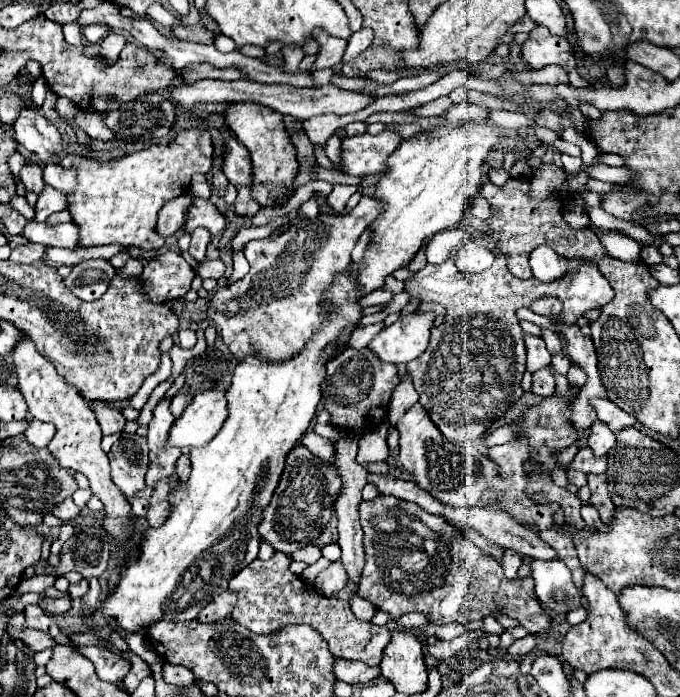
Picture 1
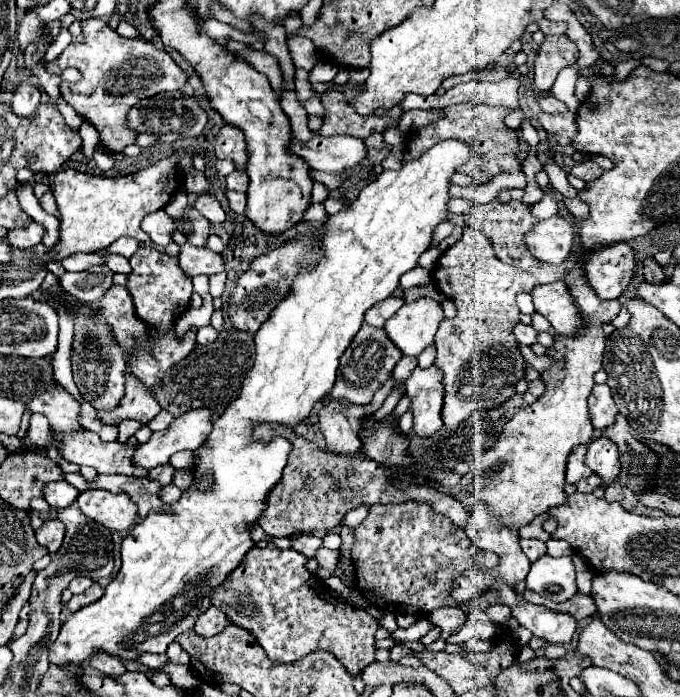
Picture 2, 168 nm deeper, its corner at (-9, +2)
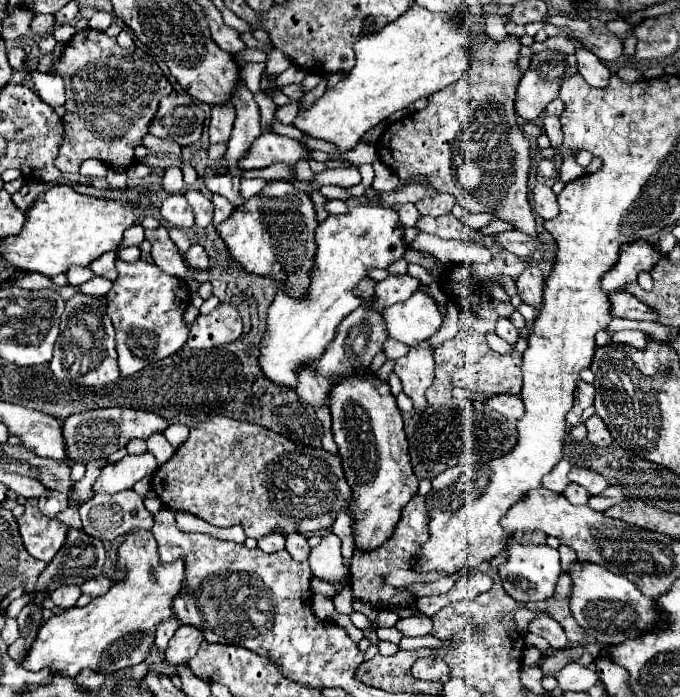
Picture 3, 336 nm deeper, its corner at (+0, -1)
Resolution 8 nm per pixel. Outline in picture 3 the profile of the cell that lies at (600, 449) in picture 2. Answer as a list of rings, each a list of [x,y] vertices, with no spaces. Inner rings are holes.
[[[572,468],[570,474],[568,474],[568,480],[572,484],[580,484],[582,488],[586,488],[590,496],[600,494],[602,490],[606,490],[610,486],[600,474],[592,472],[592,470],[586,470],[586,468]]]

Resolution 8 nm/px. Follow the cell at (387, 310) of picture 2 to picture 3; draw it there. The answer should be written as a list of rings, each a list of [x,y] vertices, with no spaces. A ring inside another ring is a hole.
[[[398,274],[398,276],[388,276],[386,280],[376,284],[376,310],[384,310],[396,302],[404,302],[406,298],[410,298],[412,292],[416,292],[420,288],[420,280],[410,276],[410,274]]]

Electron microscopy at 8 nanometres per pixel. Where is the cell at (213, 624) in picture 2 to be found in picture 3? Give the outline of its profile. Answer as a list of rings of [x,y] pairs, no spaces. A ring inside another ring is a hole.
[[[180,626],[172,636],[166,650],[166,664],[170,666],[186,666],[188,660],[196,654],[204,636],[194,626]]]

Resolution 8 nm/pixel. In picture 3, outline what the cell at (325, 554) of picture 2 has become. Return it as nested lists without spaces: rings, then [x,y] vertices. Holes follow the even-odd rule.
[[[288,534],[286,536],[286,550],[292,554],[294,560],[308,560],[308,552],[310,552],[310,546],[306,542],[306,536],[302,534]]]

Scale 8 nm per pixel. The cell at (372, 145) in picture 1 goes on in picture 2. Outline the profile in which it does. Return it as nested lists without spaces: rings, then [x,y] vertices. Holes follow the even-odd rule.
[[[313,135],[309,143],[293,139],[291,151],[303,157],[311,165],[311,169],[329,173],[353,169],[367,157],[365,141],[349,135],[337,135],[337,137]]]

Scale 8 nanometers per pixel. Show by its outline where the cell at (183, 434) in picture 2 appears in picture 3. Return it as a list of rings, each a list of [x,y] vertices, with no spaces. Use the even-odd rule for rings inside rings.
[[[150,452],[140,456],[126,456],[124,460],[108,464],[102,470],[102,474],[92,486],[92,492],[116,494],[122,490],[130,490],[144,476],[152,476],[156,468],[158,468],[158,462]]]

